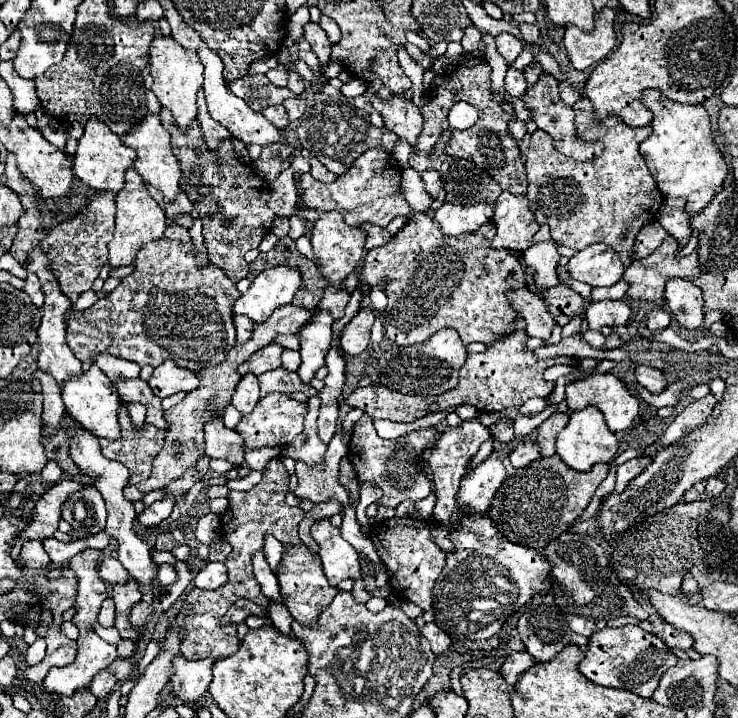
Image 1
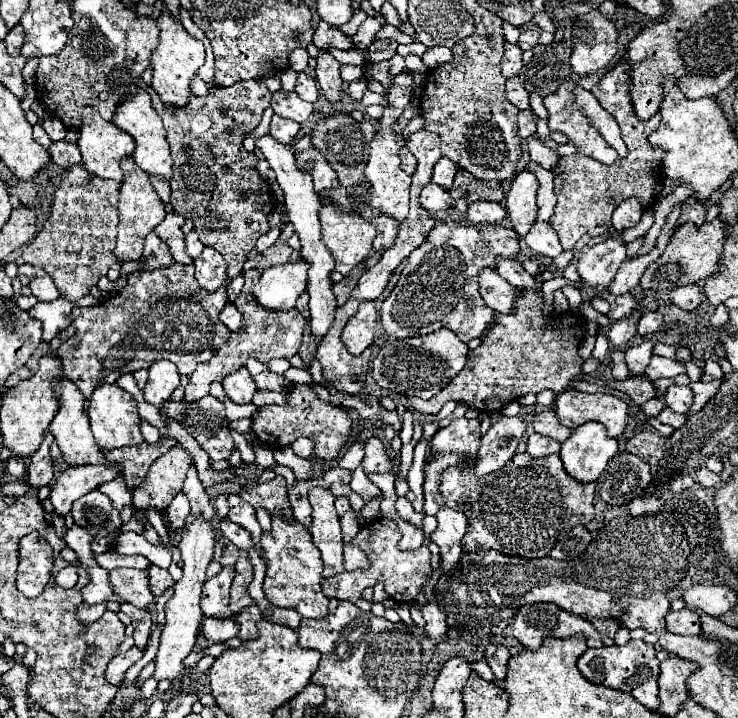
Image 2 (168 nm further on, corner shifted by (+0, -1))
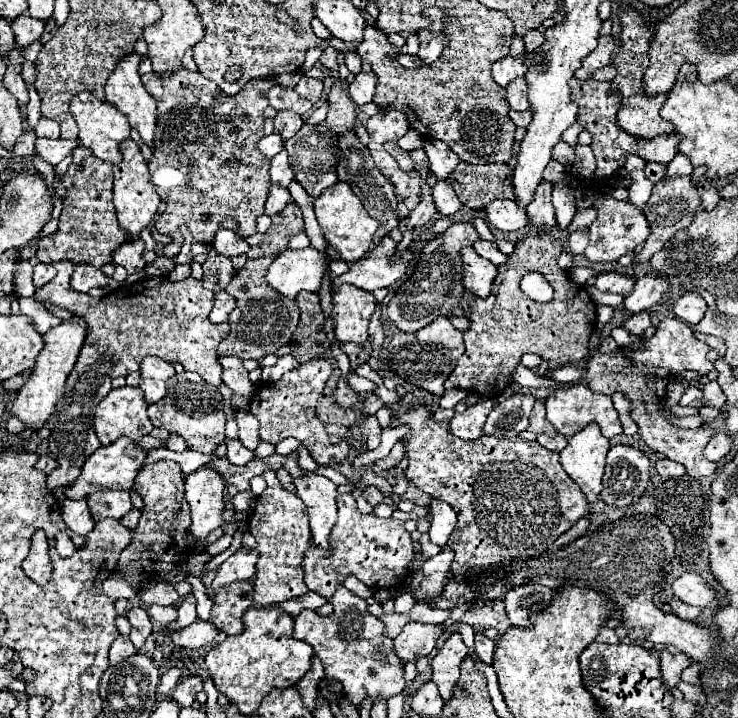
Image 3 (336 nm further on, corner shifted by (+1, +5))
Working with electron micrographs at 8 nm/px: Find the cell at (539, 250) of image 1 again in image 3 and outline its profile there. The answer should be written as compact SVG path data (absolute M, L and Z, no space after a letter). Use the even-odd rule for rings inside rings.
M540 182L540 186L536 188L534 200L526 206L528 224L534 230L552 230L556 226L554 206L550 202L550 192L552 192L552 184L550 182Z

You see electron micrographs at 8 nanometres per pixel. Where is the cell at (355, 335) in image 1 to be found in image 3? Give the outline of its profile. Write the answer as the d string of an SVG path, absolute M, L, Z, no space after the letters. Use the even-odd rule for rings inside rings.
M342 284L338 292L334 292L334 332L338 342L354 342L362 344L368 340L368 322L376 310L376 298L372 292L358 290L356 286Z

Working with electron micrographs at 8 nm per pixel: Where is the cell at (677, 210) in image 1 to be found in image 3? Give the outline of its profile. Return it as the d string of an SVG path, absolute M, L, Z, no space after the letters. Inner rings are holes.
M706 184L700 188L700 198L702 198L702 208L712 210L712 208L716 208L716 204L720 200L720 192L714 186Z

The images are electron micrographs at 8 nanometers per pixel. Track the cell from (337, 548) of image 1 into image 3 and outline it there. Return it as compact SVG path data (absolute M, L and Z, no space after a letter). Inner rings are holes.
M306 472L294 480L296 494L304 500L310 518L314 546L330 552L330 530L336 522L336 486L314 472Z

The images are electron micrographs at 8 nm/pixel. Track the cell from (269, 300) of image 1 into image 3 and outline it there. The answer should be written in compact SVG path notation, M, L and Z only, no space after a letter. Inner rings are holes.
M308 246L304 250L284 250L268 268L266 282L276 292L296 298L300 290L318 292L320 280L326 272L324 256Z

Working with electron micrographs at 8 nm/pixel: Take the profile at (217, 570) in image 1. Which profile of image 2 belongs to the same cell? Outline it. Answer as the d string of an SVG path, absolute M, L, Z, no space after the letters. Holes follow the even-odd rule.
M225 566L215 578L203 584L201 592L201 612L209 618L231 618L233 612L229 608L229 588L235 576L233 566Z

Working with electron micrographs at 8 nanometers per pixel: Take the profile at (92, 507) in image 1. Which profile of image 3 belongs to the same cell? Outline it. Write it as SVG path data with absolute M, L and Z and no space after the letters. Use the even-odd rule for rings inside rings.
M100 490L100 492L86 496L86 502L88 502L90 514L96 522L100 522L104 518L120 520L122 516L126 516L132 510L130 492L124 492L124 490Z

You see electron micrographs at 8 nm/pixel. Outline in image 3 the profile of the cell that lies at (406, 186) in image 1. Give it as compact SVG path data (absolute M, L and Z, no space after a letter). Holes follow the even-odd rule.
M438 180L434 184L432 198L434 198L434 204L436 204L438 212L444 214L444 216L450 216L450 214L454 214L456 210L462 208L462 202L458 200L454 188L446 180Z

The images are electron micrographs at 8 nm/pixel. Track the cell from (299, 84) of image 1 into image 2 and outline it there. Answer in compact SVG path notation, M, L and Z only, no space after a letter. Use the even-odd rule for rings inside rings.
M301 72L301 74L299 74L295 92L297 92L303 100L307 100L307 102L315 102L315 100L319 98L317 82L315 82L315 78L313 78L309 72Z

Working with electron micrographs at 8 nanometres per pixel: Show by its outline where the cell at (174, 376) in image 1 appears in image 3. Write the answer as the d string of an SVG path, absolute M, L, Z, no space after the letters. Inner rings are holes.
M146 356L142 360L140 372L142 372L140 388L142 388L148 404L154 404L164 398L166 382L176 374L174 366L170 362L166 362L162 358L154 358L154 356Z

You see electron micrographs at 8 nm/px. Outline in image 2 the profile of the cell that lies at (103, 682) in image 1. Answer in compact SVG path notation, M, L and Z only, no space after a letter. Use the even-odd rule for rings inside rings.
M133 646L133 648L127 650L125 654L115 654L115 656L111 658L109 666L107 666L107 672L105 672L107 682L111 682L111 684L115 684L115 686L121 684L125 672L127 672L141 656L143 656L143 652L141 652L137 646Z

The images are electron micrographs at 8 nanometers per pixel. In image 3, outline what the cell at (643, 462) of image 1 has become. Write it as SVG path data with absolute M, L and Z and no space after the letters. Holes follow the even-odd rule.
M612 446L606 456L602 494L600 498L616 508L632 504L648 484L650 462L646 454L632 446Z

